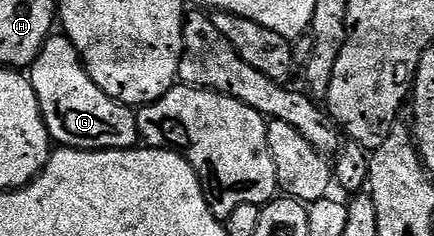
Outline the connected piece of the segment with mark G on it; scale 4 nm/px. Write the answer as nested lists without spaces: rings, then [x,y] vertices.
[[[55,34],[44,42],[29,69],[29,79],[37,94],[47,133],[56,145],[104,152],[125,150],[140,143],[136,109],[109,98],[109,94],[93,82],[79,52],[66,35]]]

